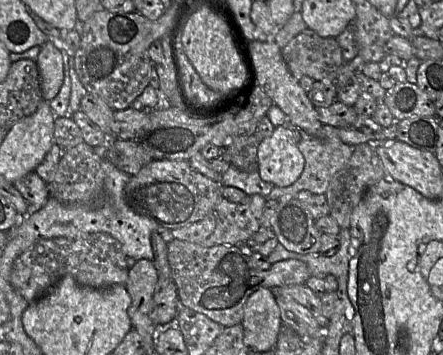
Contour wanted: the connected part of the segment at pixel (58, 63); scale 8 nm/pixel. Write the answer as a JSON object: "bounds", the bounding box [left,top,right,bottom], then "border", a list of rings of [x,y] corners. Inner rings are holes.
{"bounds":[36,41,64,101],"border":[[[50,41],[42,45],[36,64],[40,73],[43,99],[50,101],[58,94],[64,80],[60,50]]]}

